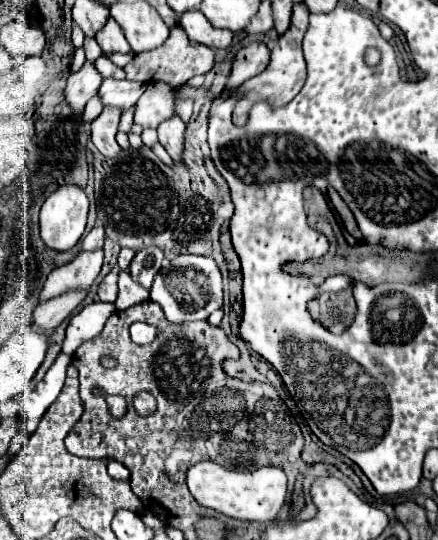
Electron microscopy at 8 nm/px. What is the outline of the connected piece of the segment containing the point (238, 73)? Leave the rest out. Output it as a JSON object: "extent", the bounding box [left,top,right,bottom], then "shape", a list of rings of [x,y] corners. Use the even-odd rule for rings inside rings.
{"extent":[226,42,270,90],"shape":[[[252,42],[252,44],[244,46],[234,58],[232,74],[230,74],[226,88],[234,90],[244,80],[258,76],[268,66],[268,58],[270,58],[270,48],[264,42]]]}

